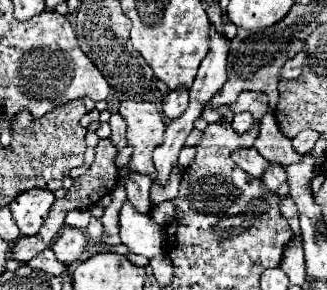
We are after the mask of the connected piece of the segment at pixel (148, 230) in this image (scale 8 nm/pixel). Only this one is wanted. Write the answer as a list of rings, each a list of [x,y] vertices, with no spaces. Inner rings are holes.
[[[123,202],[121,206],[119,228],[121,244],[125,244],[131,254],[157,256],[165,248],[163,226],[159,226],[149,214],[137,212],[129,202]]]

